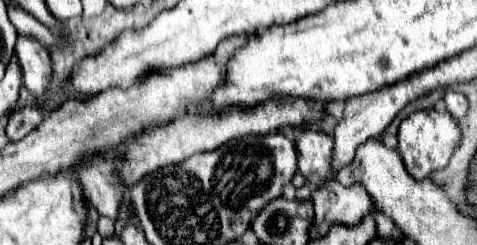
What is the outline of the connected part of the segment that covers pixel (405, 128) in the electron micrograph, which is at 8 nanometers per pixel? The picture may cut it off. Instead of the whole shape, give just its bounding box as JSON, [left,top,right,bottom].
[399,109,461,179]

